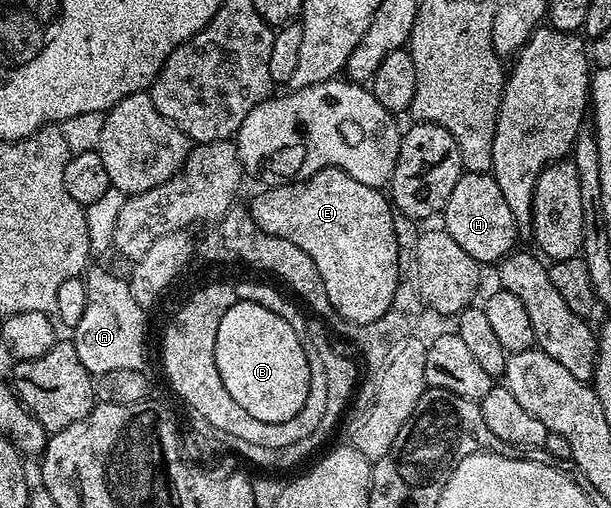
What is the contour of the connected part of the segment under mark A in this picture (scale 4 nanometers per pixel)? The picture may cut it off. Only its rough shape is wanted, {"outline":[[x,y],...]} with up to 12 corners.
{"outline":[[84,274],[85,366],[143,369],[147,311],[125,277]]}

